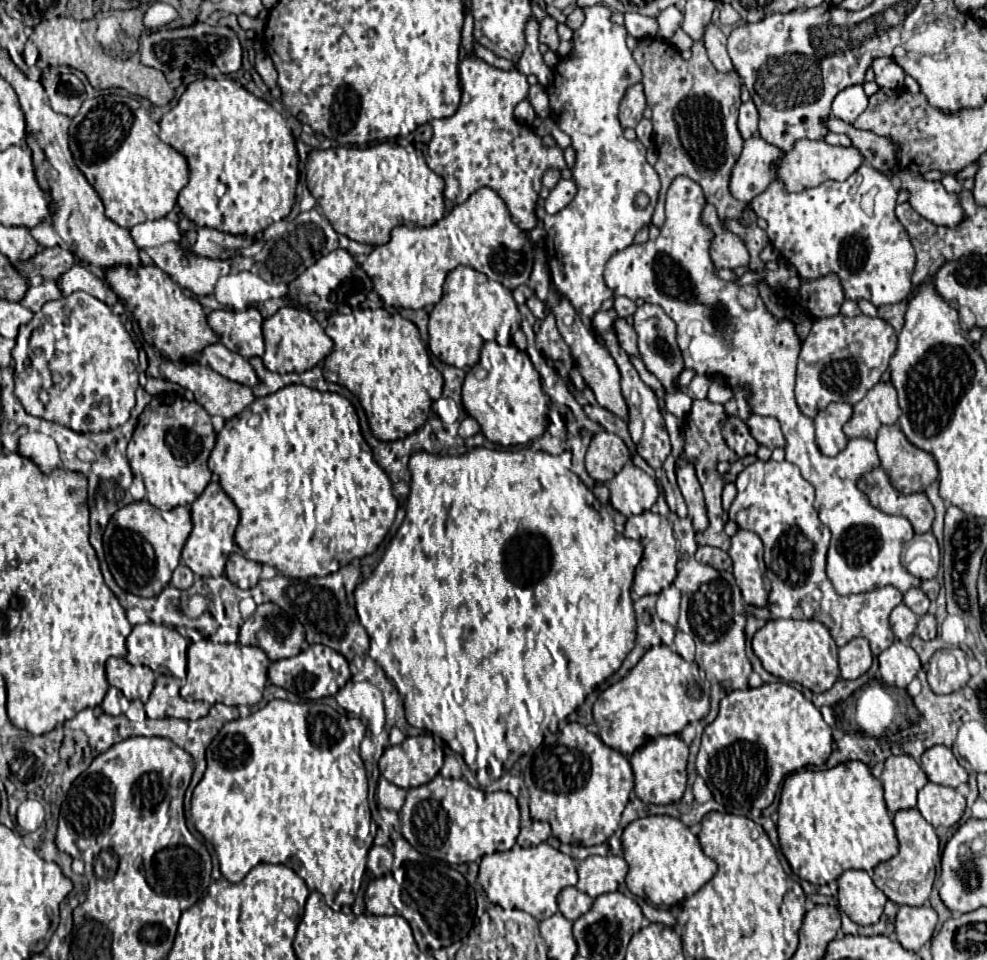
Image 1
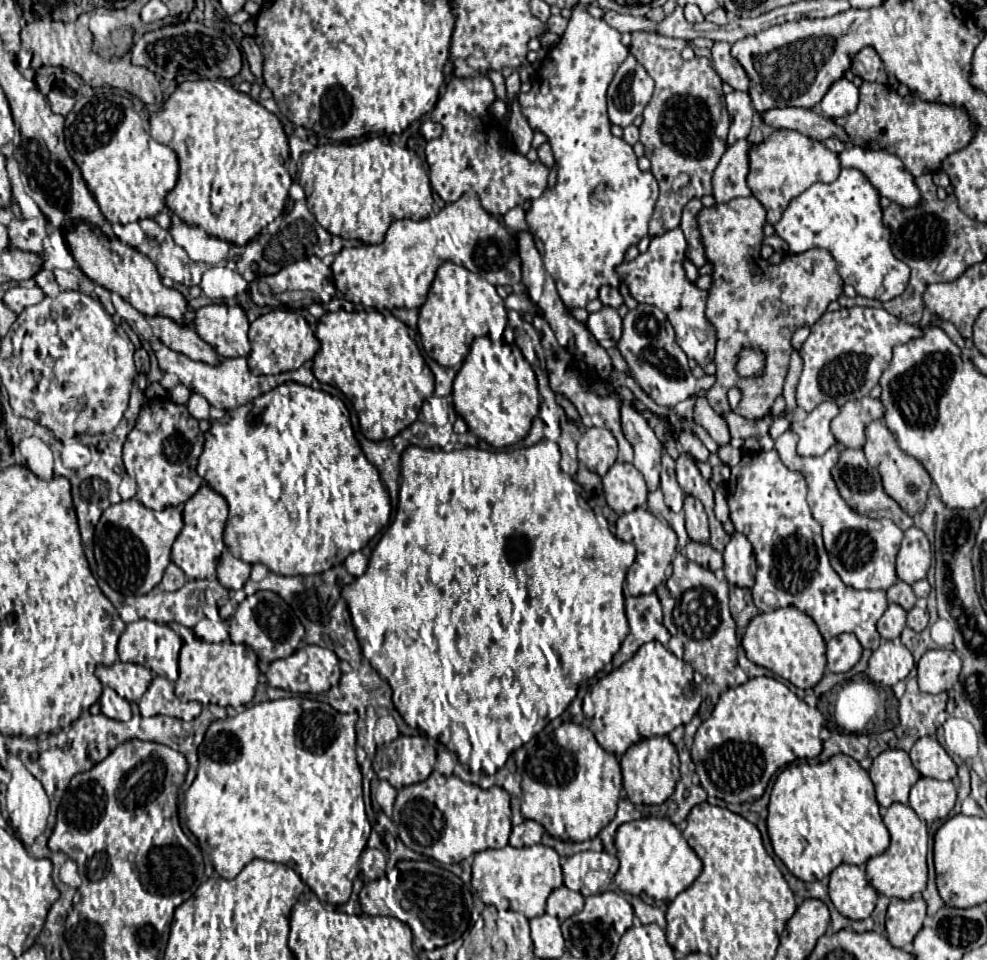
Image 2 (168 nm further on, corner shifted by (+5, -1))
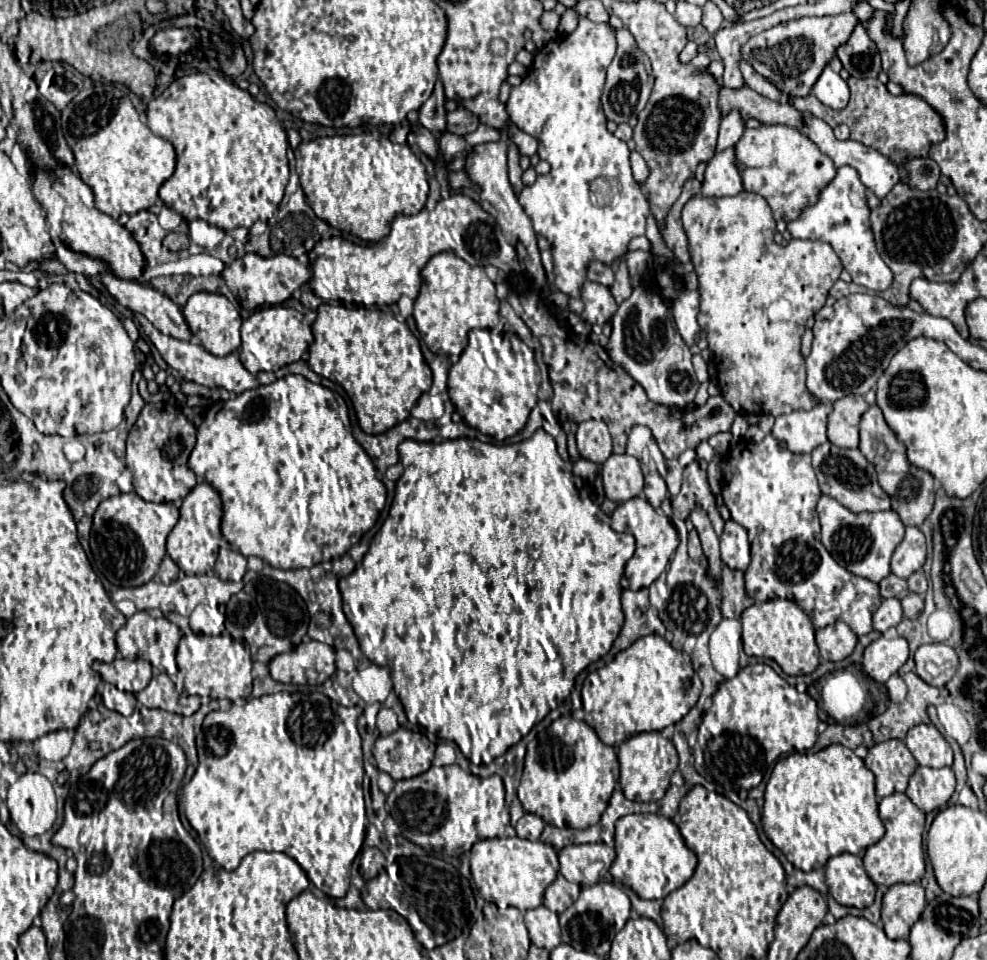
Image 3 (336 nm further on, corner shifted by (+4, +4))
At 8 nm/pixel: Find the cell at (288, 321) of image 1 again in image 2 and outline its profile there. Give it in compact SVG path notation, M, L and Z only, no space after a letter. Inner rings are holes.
M273 308L271 312L259 316L249 328L249 342L251 354L247 356L247 364L253 374L281 374L297 370L319 350L319 340L315 338L307 320L291 308Z

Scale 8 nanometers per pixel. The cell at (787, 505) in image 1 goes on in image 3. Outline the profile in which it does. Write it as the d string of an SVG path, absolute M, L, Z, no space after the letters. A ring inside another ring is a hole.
M768 433L760 443L740 441L736 447L728 451L724 461L726 461L726 469L724 469L722 497L726 507L732 513L732 519L748 531L748 539L752 545L752 563L744 573L746 593L760 603L770 601L772 597L794 601L804 609L804 613L810 617L816 629L822 629L836 621L844 621L856 635L870 633L872 615L882 603L878 585L868 579L856 577L844 567L840 567L832 559L832 555L824 549L820 541L820 521L816 513L820 487L812 469L810 455L792 453L784 441Z

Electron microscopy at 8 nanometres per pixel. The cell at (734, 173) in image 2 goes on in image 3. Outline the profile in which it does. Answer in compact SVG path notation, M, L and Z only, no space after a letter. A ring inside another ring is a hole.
M734 147L716 153L706 165L704 185L700 193L704 197L728 197L728 195L738 195L742 191L744 191L744 185L736 165Z

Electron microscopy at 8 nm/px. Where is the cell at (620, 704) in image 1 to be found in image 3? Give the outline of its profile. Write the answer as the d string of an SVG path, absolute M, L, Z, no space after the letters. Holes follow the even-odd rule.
M646 635L632 643L626 651L618 653L612 663L588 674L581 691L584 720L598 733L602 743L612 747L642 731L662 731L664 727L678 723L696 705L700 689L692 689L692 675L694 669L688 669L688 663L680 651L676 651L660 635Z

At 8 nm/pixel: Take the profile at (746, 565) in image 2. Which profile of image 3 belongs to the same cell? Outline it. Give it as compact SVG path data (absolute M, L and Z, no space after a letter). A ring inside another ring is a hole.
M732 519L726 521L724 533L720 537L720 553L724 565L730 569L746 571L750 565L750 543L748 543L748 533L742 525L734 523Z

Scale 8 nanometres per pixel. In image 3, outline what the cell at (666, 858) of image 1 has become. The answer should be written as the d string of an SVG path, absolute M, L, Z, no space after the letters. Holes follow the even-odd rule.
M660 813L626 815L616 823L616 861L610 875L616 883L630 887L642 899L664 899L682 887L696 869L696 855L686 847L678 827Z

